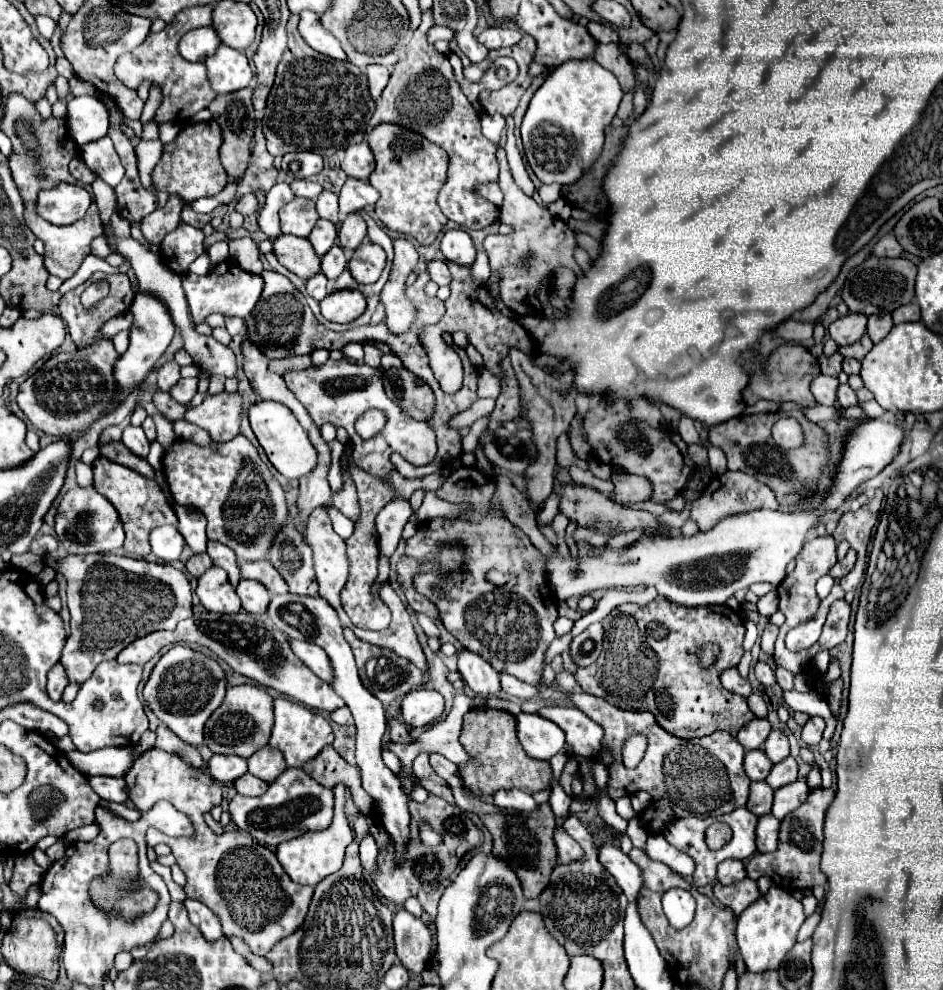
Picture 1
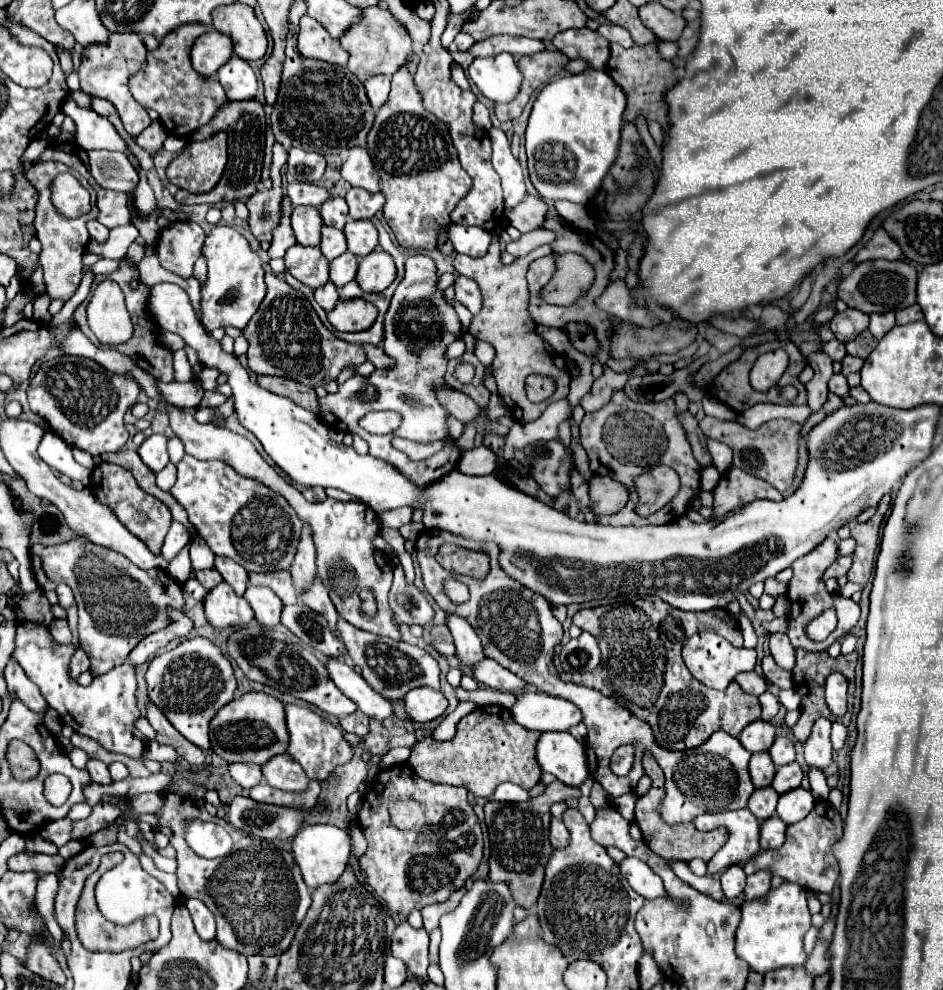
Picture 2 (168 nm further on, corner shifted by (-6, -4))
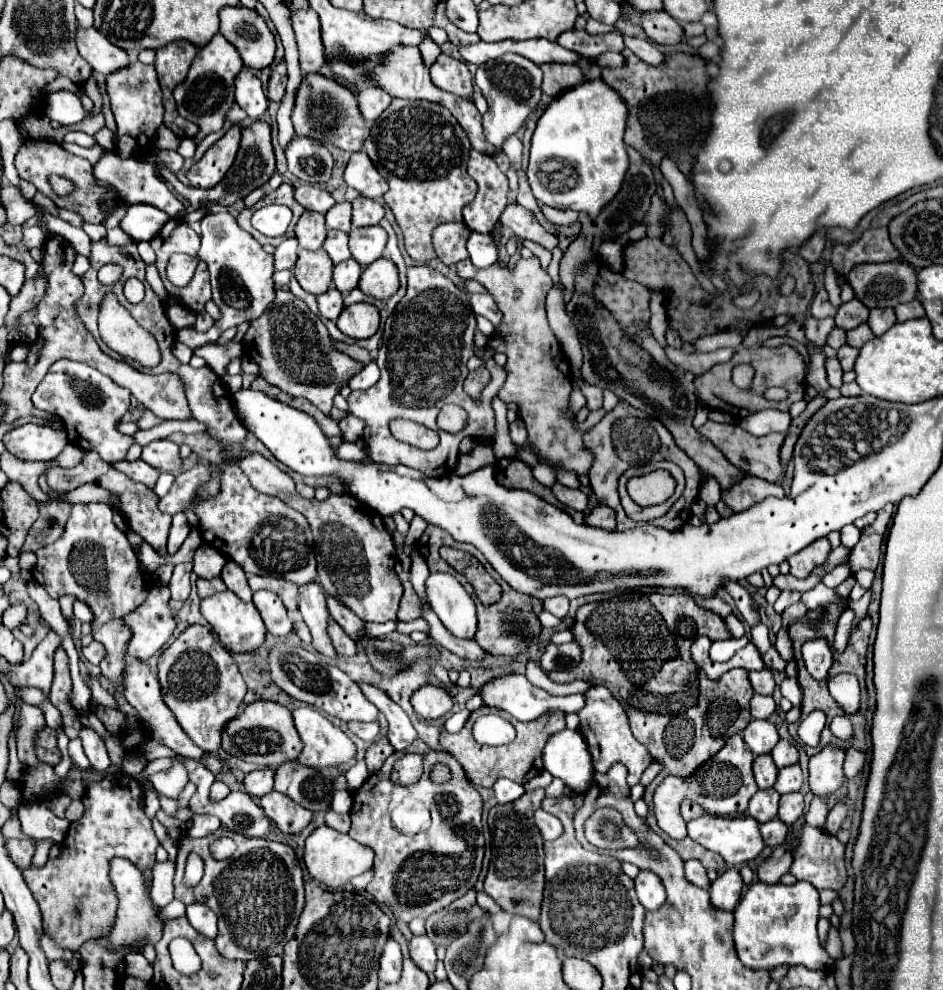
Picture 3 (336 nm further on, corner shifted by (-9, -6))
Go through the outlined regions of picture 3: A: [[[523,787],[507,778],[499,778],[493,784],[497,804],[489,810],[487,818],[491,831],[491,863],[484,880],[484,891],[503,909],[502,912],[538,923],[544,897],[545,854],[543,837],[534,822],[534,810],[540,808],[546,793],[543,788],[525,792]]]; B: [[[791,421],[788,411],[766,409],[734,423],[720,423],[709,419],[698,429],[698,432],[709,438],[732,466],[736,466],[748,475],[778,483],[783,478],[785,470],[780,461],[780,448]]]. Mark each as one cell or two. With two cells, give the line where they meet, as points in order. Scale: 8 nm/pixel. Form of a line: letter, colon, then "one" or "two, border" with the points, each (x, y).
A: two, border (525, 792), (506, 803), (497, 803)
B: two, border (737, 422), (746, 431), (757, 436), (765, 435), (772, 431), (785, 433)

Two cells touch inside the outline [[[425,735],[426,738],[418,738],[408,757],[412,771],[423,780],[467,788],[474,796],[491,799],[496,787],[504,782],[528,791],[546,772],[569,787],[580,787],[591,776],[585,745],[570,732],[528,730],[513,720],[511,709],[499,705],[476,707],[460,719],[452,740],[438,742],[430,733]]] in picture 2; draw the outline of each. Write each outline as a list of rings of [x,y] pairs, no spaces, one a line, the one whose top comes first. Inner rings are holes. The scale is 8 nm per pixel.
[[[499,705],[476,707],[460,719],[452,740],[438,742],[430,733],[425,735],[426,738],[418,738],[407,761],[420,779],[464,787],[474,796],[488,799],[504,782],[512,782],[528,791],[541,780],[543,772],[535,756],[540,733],[517,724],[511,709]]]
[[[568,731],[540,733],[535,756],[543,773],[553,774],[569,787],[580,787],[591,776],[585,745]]]

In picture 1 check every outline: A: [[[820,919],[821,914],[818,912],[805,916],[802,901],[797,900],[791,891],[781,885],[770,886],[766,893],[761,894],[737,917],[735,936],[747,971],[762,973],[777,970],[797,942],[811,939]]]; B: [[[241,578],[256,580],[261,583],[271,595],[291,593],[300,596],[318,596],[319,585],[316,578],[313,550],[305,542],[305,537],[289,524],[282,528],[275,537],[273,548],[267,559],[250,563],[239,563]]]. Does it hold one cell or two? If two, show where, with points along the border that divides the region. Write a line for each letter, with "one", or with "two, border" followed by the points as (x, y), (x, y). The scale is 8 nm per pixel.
A: two, border (807, 916), (796, 934), (797, 941)
B: two, border (266, 559), (277, 569), (286, 582), (289, 592)

